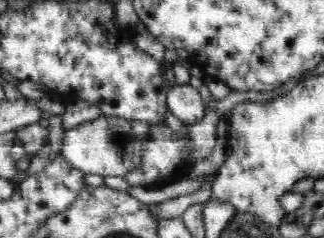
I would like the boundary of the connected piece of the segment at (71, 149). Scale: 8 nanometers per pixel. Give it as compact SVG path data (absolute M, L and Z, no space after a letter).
M101 115L96 120L79 124L63 133L61 156L83 173L89 175L121 176L140 168L143 156L143 140L133 131L131 121L120 117Z

